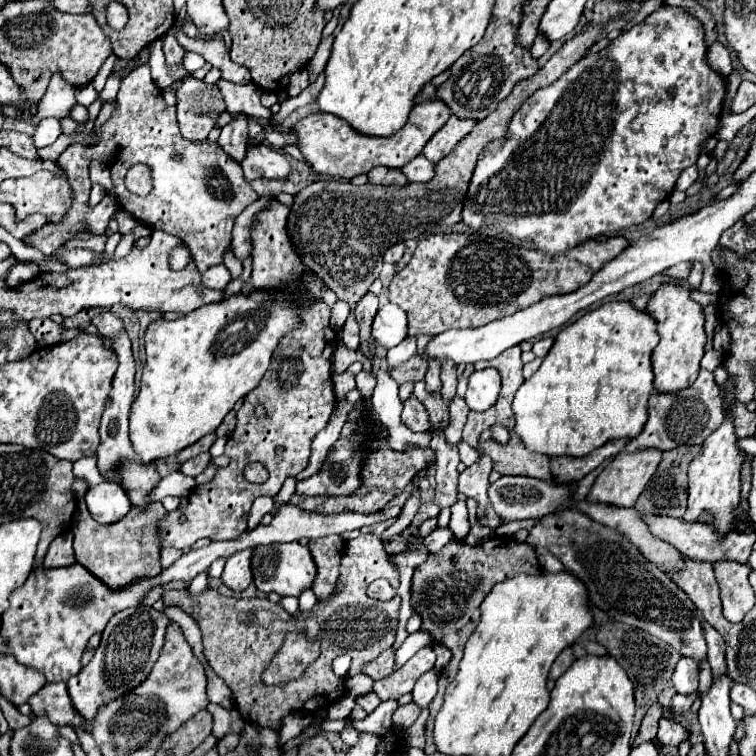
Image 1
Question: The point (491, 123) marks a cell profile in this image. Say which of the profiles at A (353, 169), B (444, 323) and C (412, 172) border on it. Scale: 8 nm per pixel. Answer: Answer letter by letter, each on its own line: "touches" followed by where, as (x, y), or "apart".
A: touches (337, 178)
B: touches (435, 234)
C: touches (427, 180)

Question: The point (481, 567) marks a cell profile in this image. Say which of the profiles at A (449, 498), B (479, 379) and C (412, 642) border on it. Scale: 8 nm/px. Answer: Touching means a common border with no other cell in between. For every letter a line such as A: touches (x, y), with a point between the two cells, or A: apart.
A: apart
B: apart
C: touches (429, 634)

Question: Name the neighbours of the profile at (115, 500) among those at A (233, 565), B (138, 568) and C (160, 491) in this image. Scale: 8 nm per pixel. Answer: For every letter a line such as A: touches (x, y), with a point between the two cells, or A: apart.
A: apart
B: touches (97, 520)
C: apart

